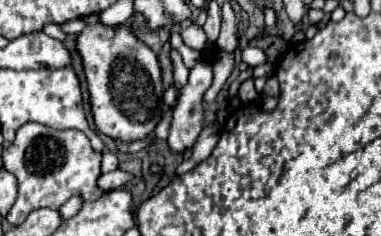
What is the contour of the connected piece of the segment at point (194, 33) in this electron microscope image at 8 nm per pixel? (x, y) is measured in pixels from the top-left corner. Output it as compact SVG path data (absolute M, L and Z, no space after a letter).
M190 25L190 27L186 27L184 31L182 31L182 39L184 39L184 43L188 45L188 47L192 47L192 49L196 49L196 51L202 51L204 49L204 45L208 43L208 37L206 37L206 33L204 33L204 29L200 27L200 25Z

